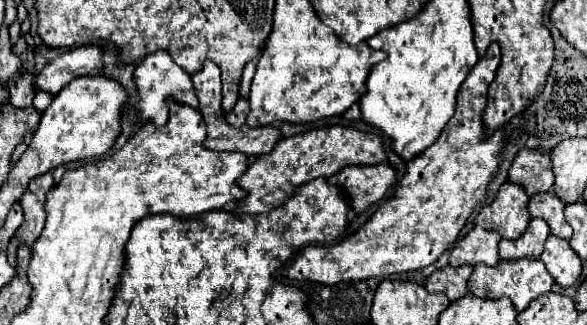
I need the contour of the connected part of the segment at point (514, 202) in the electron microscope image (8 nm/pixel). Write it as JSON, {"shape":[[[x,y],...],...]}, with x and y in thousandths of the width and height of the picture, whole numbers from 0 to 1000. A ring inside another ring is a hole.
{"shape":[[[860,560],[853,566],[843,615],[819,640],[809,683],[826,708],[847,708],[857,732],[884,732],[898,708],[894,683],[905,677],[898,628],[901,603],[894,585],[874,560]]]}

